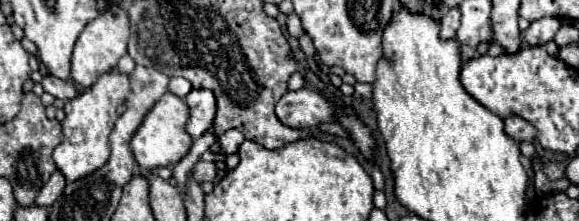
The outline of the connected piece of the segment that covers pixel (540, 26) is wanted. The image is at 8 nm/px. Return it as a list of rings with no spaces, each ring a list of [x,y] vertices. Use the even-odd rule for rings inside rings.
[[[541,18],[541,20],[531,22],[531,26],[523,32],[523,38],[529,46],[543,46],[545,42],[553,40],[559,26],[561,22],[557,18]]]

